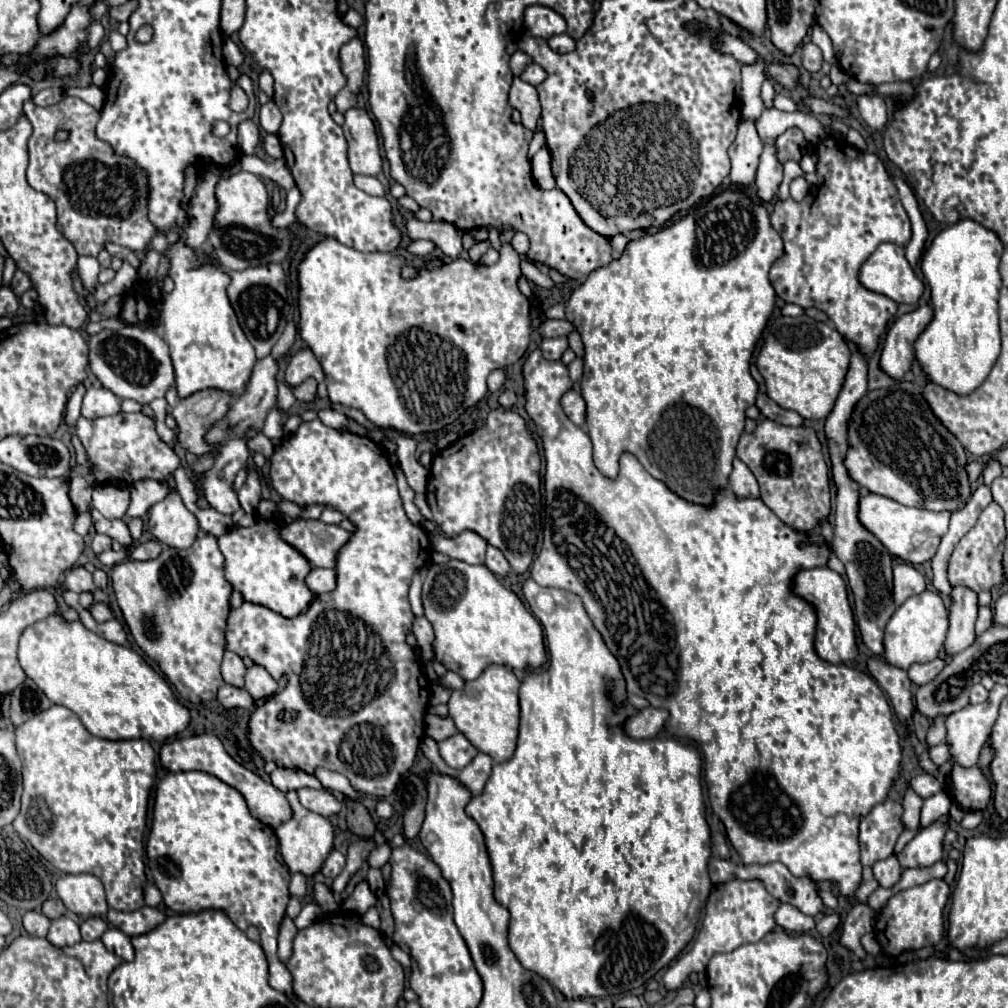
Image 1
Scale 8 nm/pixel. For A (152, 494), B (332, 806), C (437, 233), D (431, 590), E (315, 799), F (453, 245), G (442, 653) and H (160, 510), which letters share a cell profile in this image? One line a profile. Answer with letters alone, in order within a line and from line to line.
A
B E
C F
D G
H

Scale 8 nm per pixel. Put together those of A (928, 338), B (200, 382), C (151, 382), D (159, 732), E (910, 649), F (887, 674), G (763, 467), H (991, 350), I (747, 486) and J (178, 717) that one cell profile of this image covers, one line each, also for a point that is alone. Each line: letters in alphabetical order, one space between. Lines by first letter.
A H
B
C
D J
E
F
G
I

